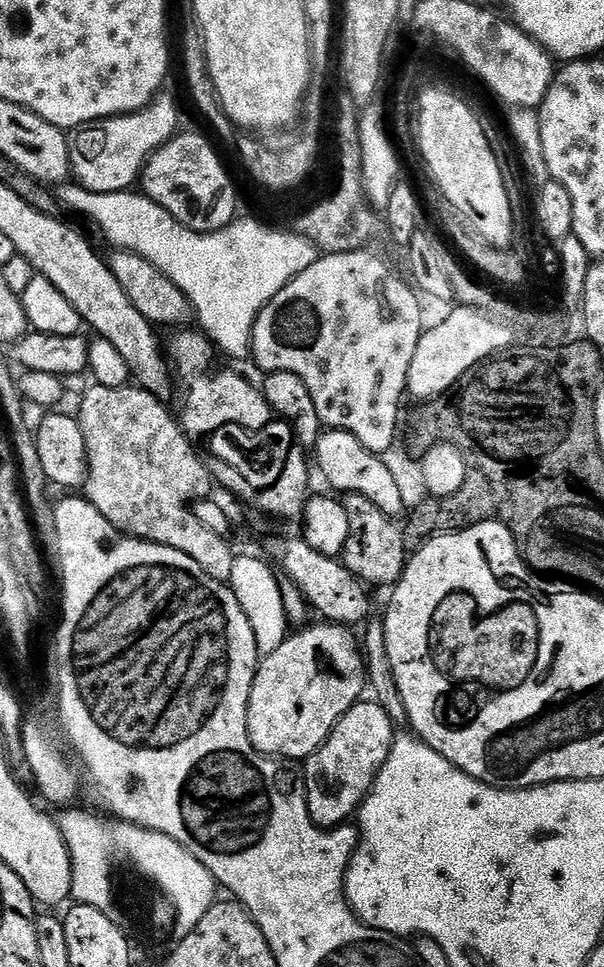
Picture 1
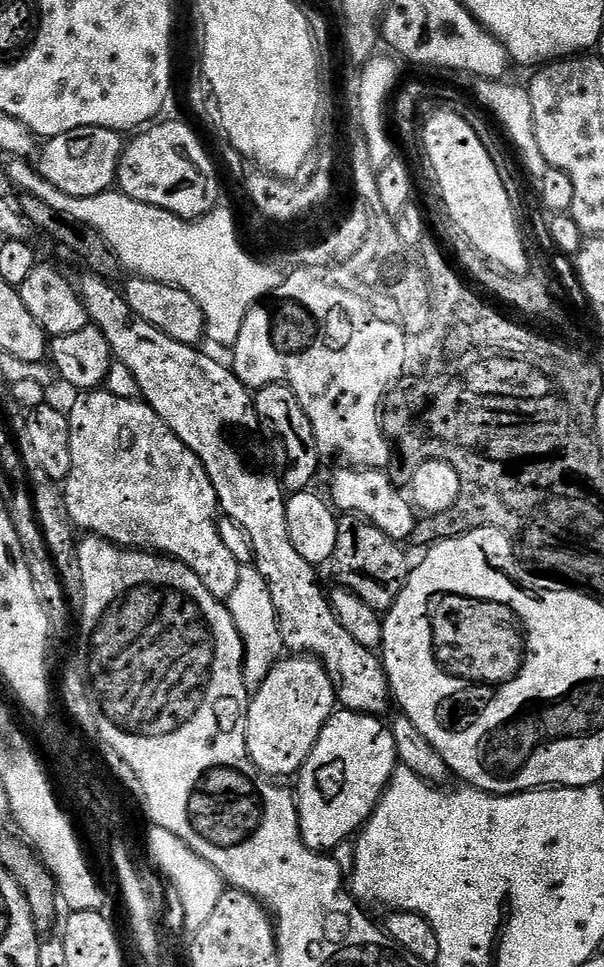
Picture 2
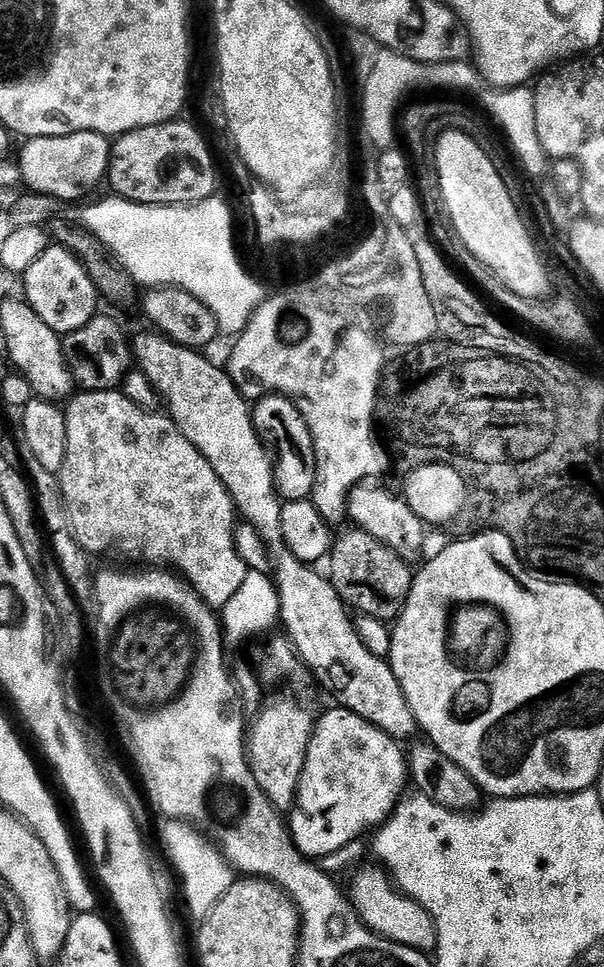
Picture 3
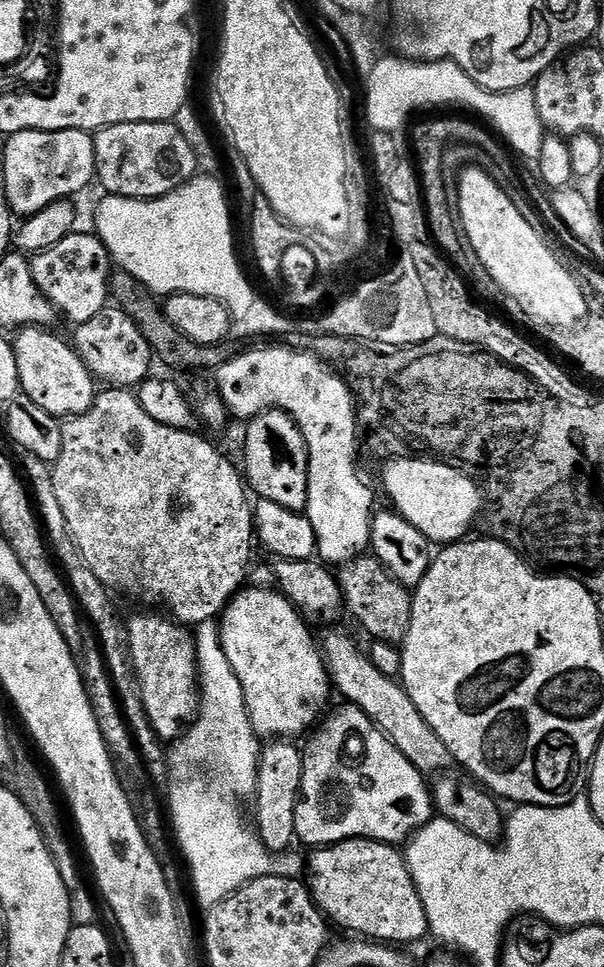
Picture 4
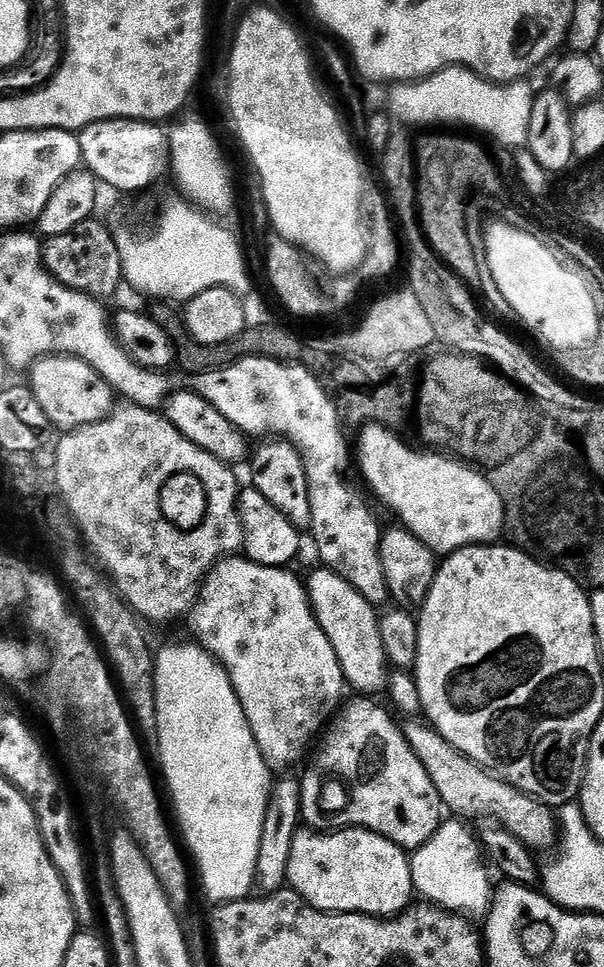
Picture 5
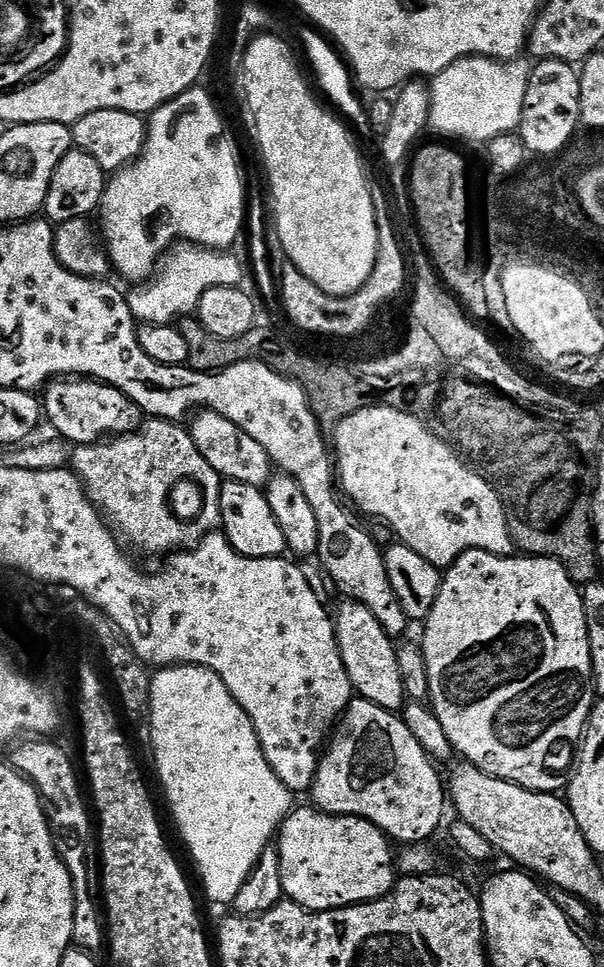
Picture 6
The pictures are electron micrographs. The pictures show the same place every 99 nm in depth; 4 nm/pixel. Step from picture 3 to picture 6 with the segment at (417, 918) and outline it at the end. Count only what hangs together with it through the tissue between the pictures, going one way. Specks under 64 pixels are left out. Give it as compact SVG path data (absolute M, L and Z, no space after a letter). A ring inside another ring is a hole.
M293 807L274 840L285 897L312 912L329 912L387 896L396 885L398 864L383 830L360 816L335 816L307 807Z

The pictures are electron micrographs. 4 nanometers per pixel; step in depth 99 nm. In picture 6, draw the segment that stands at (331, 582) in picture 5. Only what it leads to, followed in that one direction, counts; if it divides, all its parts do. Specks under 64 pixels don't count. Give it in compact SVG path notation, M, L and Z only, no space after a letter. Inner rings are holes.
M345 599L344 605L334 612L336 641L342 658L342 666L346 666L346 674L352 683L352 691L361 700L374 702L374 706L382 706L388 712L399 713L406 703L402 674L398 674L396 658L397 645L388 631L370 614L366 606L357 600Z

